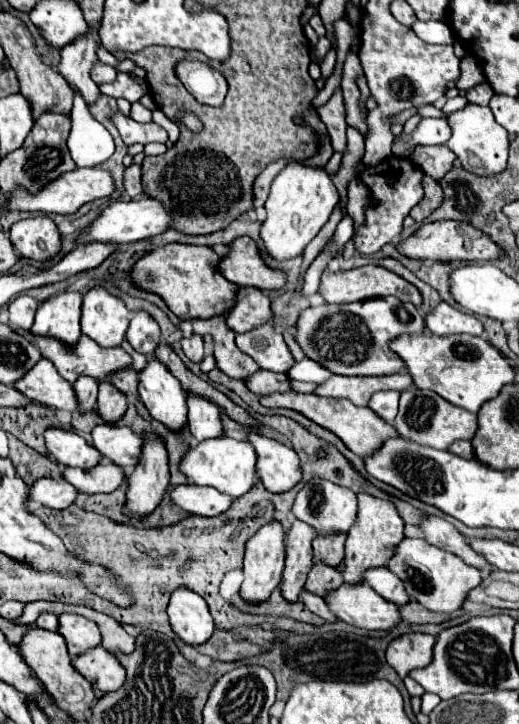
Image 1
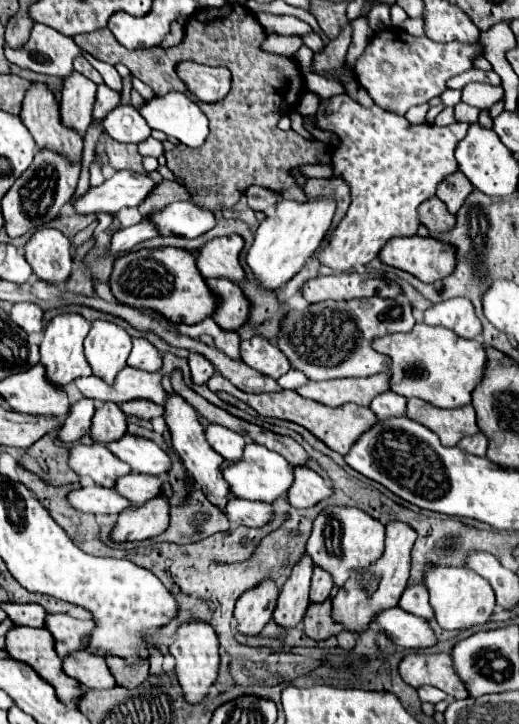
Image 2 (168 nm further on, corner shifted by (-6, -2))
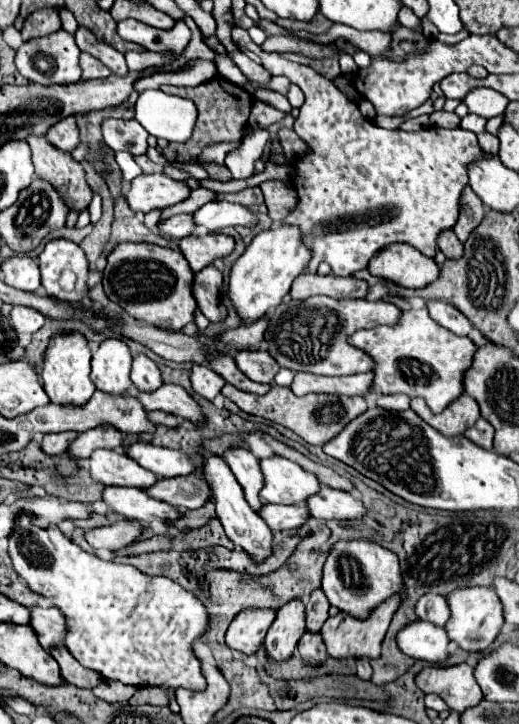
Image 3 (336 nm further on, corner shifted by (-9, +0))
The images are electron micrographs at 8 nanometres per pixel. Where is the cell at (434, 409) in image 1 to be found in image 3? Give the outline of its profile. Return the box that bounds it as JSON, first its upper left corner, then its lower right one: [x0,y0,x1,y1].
[411,395,481,437]

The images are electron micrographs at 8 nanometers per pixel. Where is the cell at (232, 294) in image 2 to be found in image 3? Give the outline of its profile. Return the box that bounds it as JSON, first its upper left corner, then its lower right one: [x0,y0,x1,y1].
[193,265,227,323]

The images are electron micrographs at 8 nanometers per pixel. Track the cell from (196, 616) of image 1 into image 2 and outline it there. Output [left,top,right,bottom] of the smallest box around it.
[170,621,220,705]

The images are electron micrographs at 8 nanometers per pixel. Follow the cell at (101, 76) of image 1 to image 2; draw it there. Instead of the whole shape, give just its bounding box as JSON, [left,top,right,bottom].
[74,57,102,83]

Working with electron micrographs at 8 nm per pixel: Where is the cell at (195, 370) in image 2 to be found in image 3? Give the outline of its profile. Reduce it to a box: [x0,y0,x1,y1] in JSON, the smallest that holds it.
[191,363,225,401]

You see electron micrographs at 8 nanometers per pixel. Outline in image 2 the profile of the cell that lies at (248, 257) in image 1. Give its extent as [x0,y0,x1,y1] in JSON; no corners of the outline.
[196,235,244,281]

